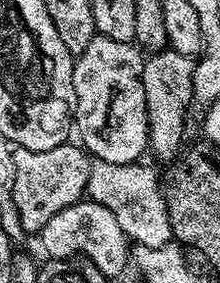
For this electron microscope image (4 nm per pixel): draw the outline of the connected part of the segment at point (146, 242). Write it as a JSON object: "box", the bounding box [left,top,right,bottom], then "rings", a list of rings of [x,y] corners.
{"box":[86,161,172,247],"rings":[[[106,161],[91,162],[86,195],[93,202],[104,205],[120,229],[124,229],[127,240],[140,247],[164,247],[171,242],[172,232],[168,221],[168,209],[163,188],[158,188],[158,179],[150,167],[141,162],[128,165],[112,165]]]}

